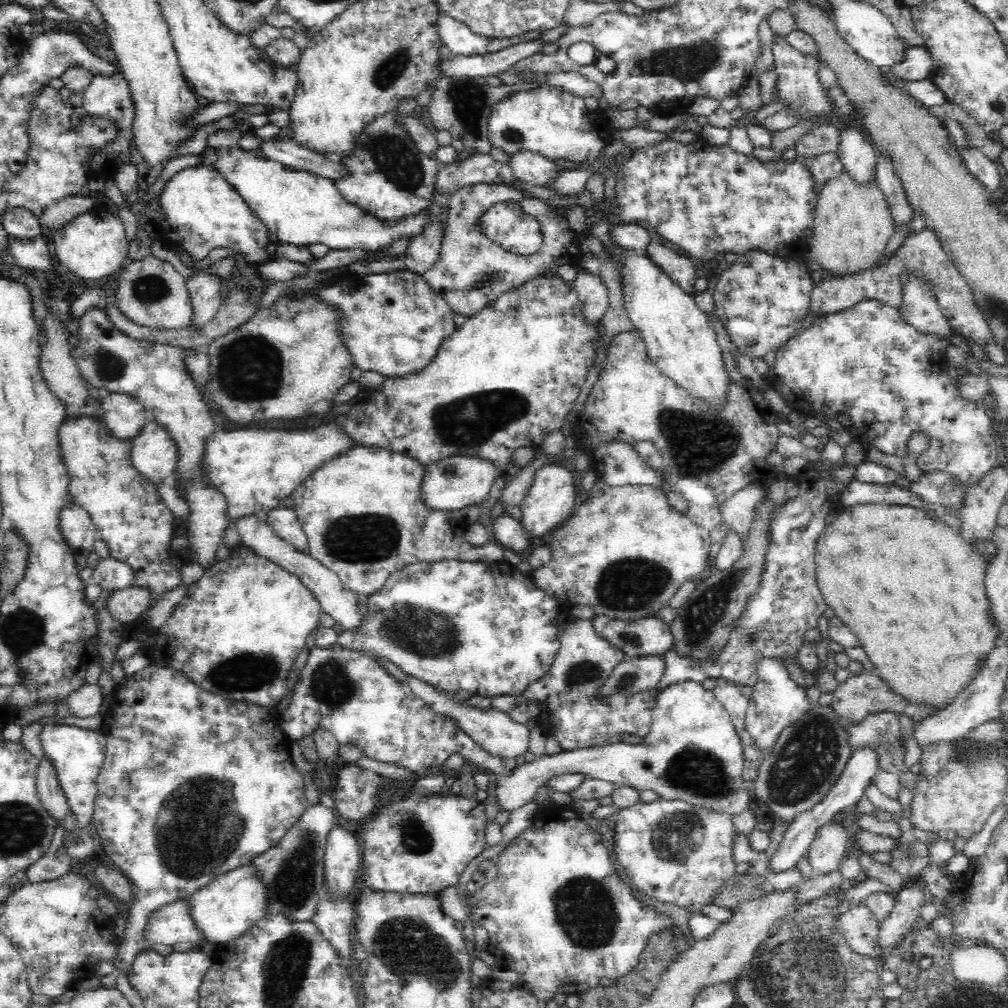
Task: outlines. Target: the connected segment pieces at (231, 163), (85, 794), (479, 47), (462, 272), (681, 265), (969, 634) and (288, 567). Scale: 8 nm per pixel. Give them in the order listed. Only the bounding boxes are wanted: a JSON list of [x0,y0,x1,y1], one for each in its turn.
[[200,145,427,250],[38,722,105,829],[437,12,525,56],[422,184,584,317],[642,239,699,297],[814,503,999,711],[236,515,363,630]]

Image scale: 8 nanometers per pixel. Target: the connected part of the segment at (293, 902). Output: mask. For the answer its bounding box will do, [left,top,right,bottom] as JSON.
[250,803,336,922]

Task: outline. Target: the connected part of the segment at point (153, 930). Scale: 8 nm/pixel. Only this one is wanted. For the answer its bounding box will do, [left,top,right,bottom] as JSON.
[143,900,201,949]

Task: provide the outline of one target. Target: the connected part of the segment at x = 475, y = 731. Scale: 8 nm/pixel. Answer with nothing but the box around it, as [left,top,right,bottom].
[408,676,530,761]

